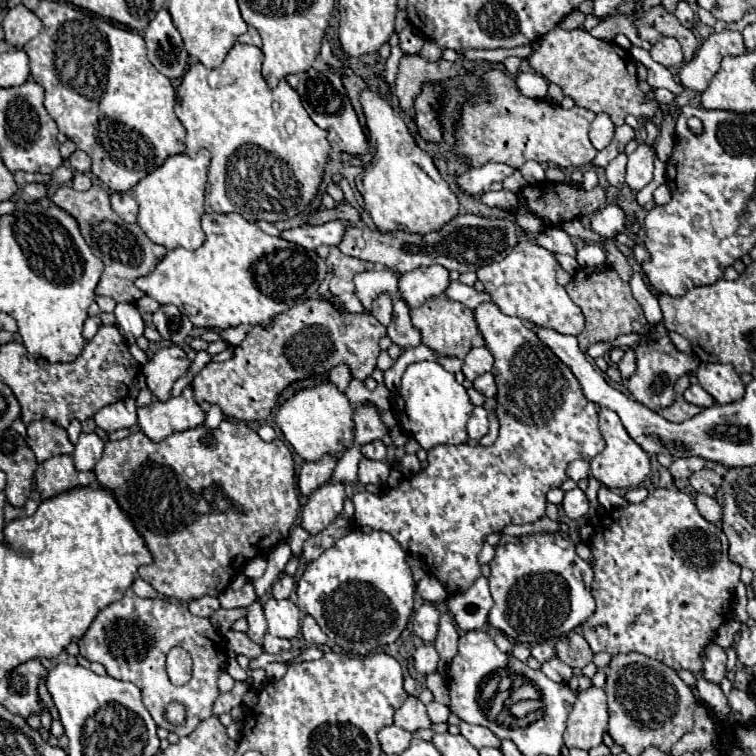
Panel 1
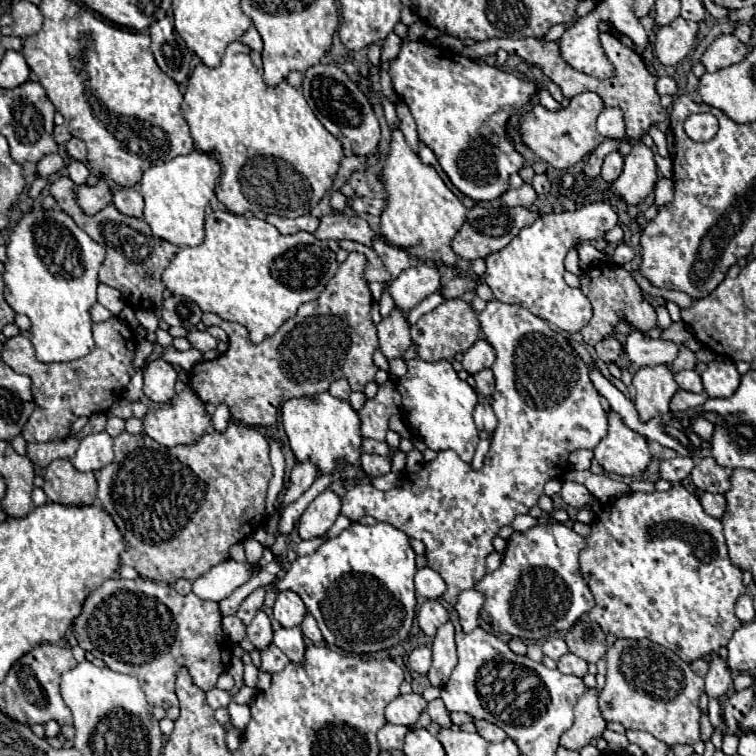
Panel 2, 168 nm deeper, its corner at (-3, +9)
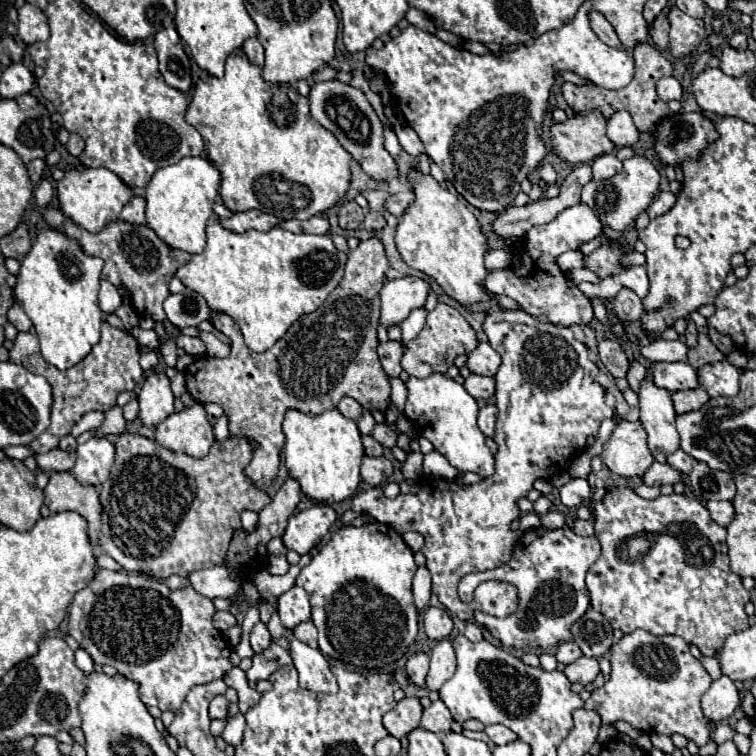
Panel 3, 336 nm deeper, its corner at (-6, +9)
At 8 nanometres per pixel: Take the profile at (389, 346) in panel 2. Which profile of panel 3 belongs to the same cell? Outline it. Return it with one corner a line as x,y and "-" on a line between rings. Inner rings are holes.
388,341
388,343
380,343
378,345
378,355
380,355
380,363
382,369
388,377
398,377
402,367
400,367
400,359
402,359
404,347
400,341

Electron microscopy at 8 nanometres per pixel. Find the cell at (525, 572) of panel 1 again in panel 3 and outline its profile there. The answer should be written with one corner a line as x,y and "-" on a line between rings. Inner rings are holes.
544,527
530,529
520,537
512,553
512,559
504,563
504,567
472,573
460,579
458,597
464,603
470,603
474,589
482,581
490,579
500,579
516,585
520,591
520,607
516,613
512,613
508,619
492,619
492,615
484,615
484,611
474,609
476,623
484,625
492,633
492,637
496,637
504,647
554,649
556,645
560,645
560,641
572,639
570,633
572,623
578,621
590,605
584,577
588,567
598,557
600,557
600,543
596,537
580,537
568,527
552,531

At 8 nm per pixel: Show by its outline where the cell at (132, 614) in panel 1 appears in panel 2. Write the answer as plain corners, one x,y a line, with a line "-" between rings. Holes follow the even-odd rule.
143,577
135,581
109,579
85,599
81,615
73,621
73,633
77,643
85,651
103,659
109,669
137,677
151,707
169,709
179,705
179,699
175,695
175,671
179,665
187,665
193,683
203,691
211,691
217,683
217,677
223,671
227,671
231,653
221,651
223,643
221,619
223,615
219,611
219,603
199,599
195,593
179,595
173,587

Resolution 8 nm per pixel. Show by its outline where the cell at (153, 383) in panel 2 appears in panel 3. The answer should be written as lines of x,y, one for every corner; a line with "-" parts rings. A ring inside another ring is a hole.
150,373
138,393
138,419
142,425
156,429
168,415
174,413
174,393
170,379
164,373

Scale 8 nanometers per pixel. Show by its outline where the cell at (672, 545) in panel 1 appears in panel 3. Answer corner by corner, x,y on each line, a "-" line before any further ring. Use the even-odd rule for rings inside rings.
610,489
606,491
606,495
602,497
602,501
598,501
594,505
594,515
596,515
596,521
594,521
594,535
596,539
600,541
602,545
602,553
600,557
596,559
596,563
588,569
588,575
586,575
586,587
588,587
588,593
590,593
590,603
596,611
600,611
610,623
614,629
620,629
624,633
632,633
636,629
644,629
644,631
650,631
652,635
680,635
682,639
686,639
688,643
694,643
698,645
698,649
704,653
704,655
712,655
716,653
724,639
736,631
744,631
748,629
748,615
744,613
744,605
750,601
750,591
746,591
742,587
742,579
730,571
730,565
728,565
728,547
726,547
726,529
720,527
718,523
714,523
708,515
708,509
698,501
698,499
692,499
692,497
686,497
686,495
660,495
658,499
642,499
638,497
632,489

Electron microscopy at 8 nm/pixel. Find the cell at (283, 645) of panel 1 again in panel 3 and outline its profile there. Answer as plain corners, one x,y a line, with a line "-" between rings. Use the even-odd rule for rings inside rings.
298,639
290,641
290,655
294,659
294,667
300,675
300,687
320,693
336,693
338,683
334,673
330,671
328,659
318,651
300,643

